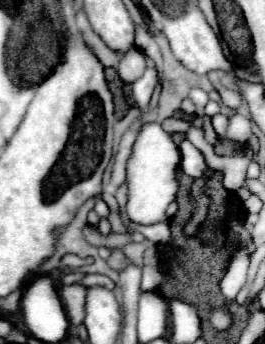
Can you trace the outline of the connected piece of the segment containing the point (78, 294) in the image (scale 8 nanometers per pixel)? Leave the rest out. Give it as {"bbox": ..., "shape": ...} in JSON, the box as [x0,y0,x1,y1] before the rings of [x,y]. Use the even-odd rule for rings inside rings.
{"bbox":[61,284,87,326],"shape":[[[73,284],[73,286],[61,288],[61,300],[65,304],[71,326],[81,324],[85,318],[85,292],[87,292],[87,286],[83,286],[83,284]]]}

